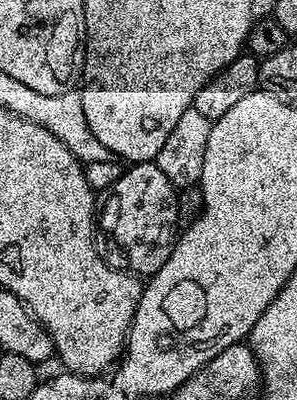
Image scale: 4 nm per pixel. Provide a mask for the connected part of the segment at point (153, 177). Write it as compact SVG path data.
M156 161L152 162L134 162L128 168L122 169L119 180L115 183L112 190L108 191L107 197L109 198L105 202L105 207L100 207L99 210L99 230L106 234L119 249L125 253L125 258L129 263L127 263L128 269L132 273L138 276L152 276L155 272L159 272L159 268L163 268L163 264L167 264L167 260L171 256L171 252L175 248L177 239L179 237L179 223L177 220L177 196L179 190L178 187L171 184L171 180L167 180L167 176L163 176L163 172L159 172Z

